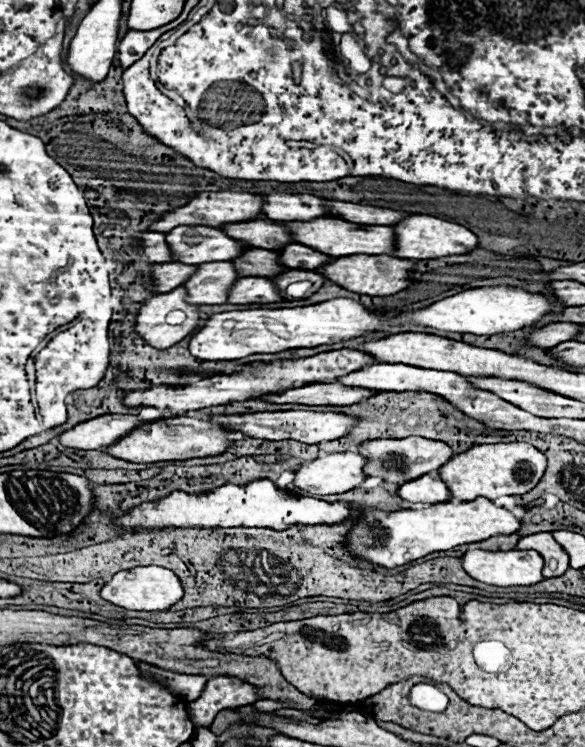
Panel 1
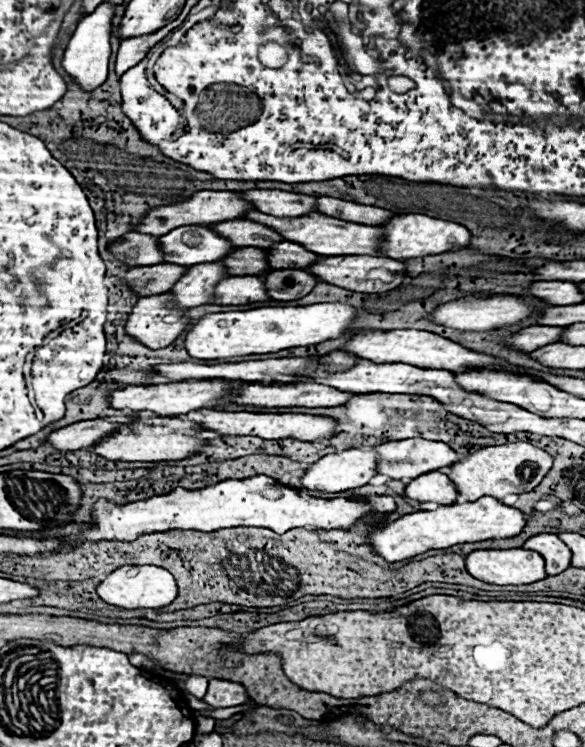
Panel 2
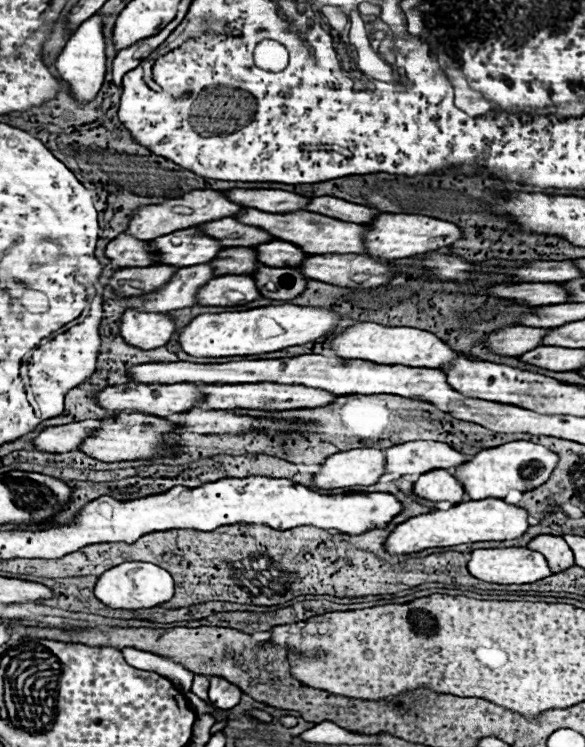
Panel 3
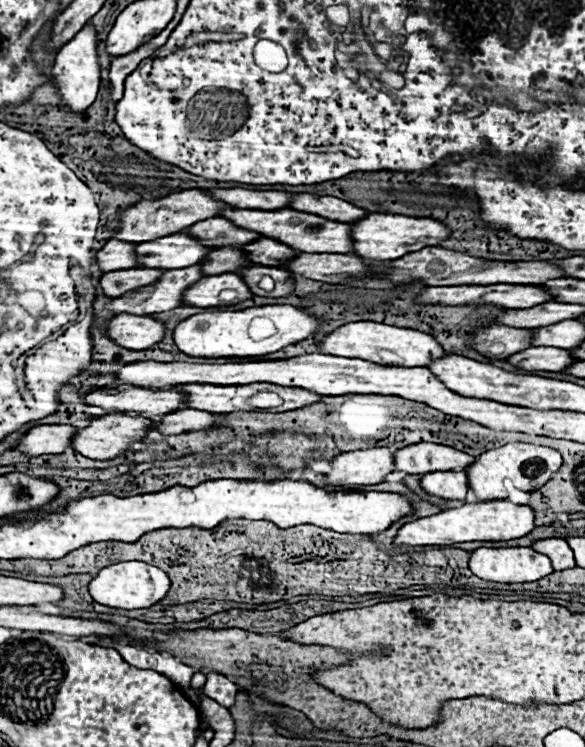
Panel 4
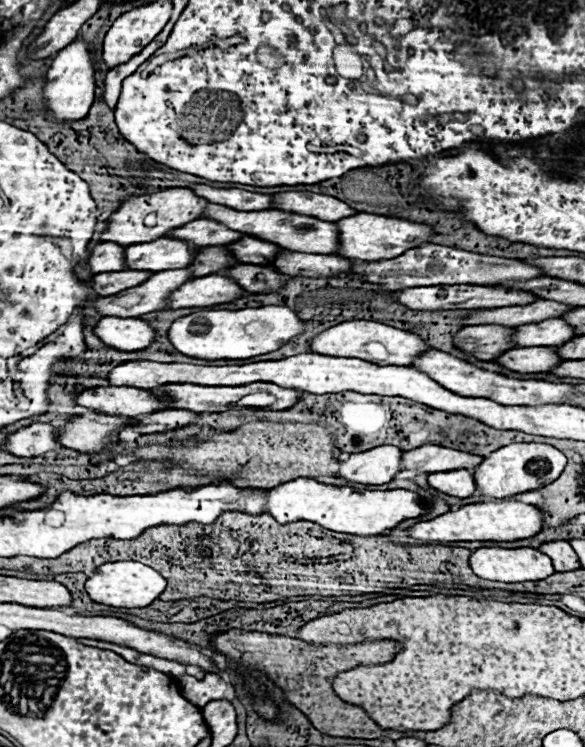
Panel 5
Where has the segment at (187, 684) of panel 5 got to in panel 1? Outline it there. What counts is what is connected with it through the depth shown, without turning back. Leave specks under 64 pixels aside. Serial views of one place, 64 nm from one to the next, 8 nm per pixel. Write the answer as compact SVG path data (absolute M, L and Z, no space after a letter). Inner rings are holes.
M214 676L208 678L202 694L194 702L186 704L186 712L194 728L208 728L214 722L216 712L224 708L254 704L258 700L258 688L254 688L252 684L242 682L234 676Z

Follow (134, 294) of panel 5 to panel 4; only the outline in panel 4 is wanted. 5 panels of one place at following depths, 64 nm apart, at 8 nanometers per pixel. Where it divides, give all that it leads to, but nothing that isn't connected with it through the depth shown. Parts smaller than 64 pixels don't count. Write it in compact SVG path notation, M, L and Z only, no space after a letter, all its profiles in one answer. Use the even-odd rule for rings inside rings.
M188 266L178 270L168 270L166 276L162 276L158 282L150 284L150 288L140 288L136 292L126 292L120 298L112 298L108 302L110 310L122 314L156 314L156 312L168 312L178 306L182 306L182 292L194 284L194 280L200 280L202 268Z

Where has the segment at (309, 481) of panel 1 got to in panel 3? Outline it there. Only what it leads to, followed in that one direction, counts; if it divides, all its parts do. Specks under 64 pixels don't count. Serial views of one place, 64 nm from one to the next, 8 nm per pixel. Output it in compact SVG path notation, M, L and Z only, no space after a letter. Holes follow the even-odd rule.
M354 448L336 452L320 464L320 472L314 474L312 486L322 490L372 486L384 474L384 452L378 448Z

